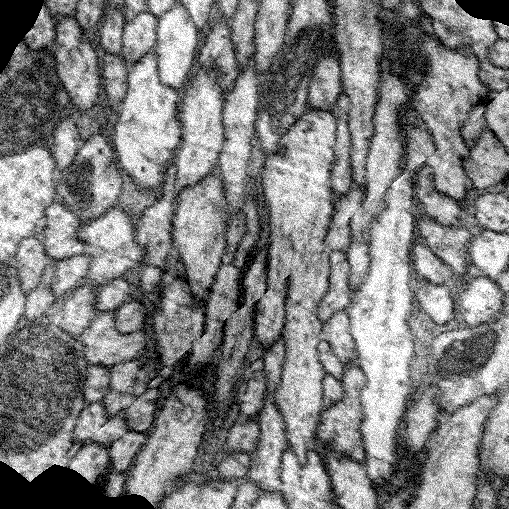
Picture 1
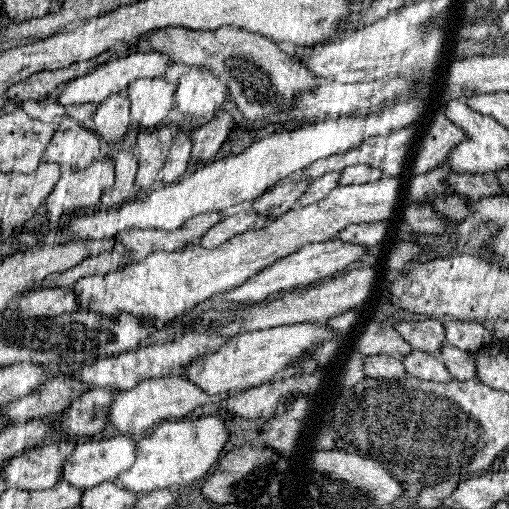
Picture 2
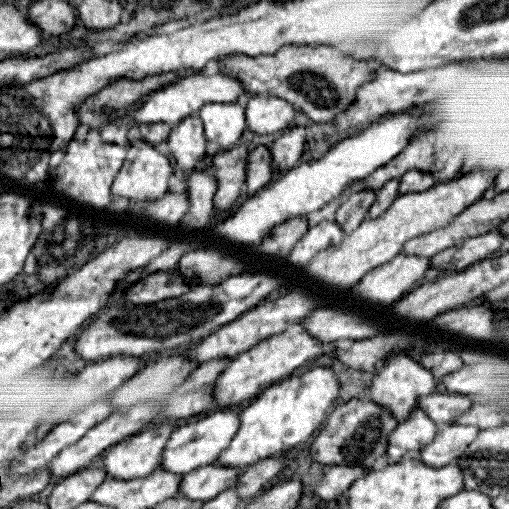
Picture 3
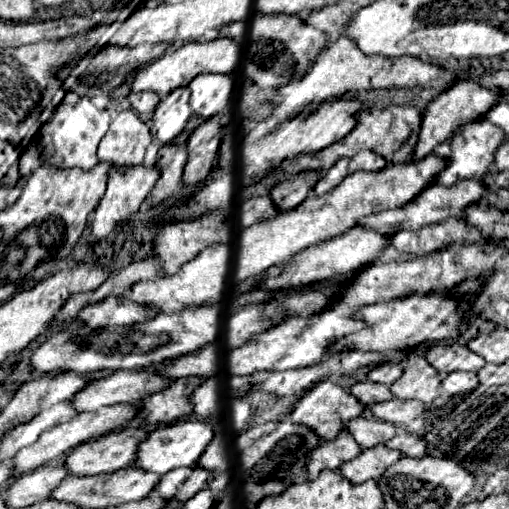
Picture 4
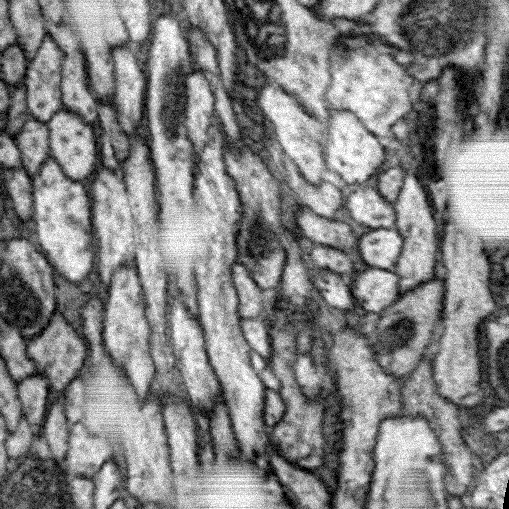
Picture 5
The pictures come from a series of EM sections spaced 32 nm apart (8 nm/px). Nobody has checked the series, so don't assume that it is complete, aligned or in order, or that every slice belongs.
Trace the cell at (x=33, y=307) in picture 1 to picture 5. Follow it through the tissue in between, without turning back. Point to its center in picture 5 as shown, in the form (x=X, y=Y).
(x=18, y=444)

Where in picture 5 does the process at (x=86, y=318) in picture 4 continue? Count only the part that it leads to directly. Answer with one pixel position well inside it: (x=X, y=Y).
(x=199, y=101)

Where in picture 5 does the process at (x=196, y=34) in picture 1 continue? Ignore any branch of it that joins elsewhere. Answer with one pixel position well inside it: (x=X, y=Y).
(x=72, y=143)

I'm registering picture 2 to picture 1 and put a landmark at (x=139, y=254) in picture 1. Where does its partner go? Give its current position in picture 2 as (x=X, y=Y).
(x=292, y=402)

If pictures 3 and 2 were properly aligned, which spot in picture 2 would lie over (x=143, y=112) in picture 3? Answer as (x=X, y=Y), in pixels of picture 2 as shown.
(x=71, y=95)

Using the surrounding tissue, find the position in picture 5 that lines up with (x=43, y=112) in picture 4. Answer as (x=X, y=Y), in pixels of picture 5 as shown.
(x=404, y=54)

